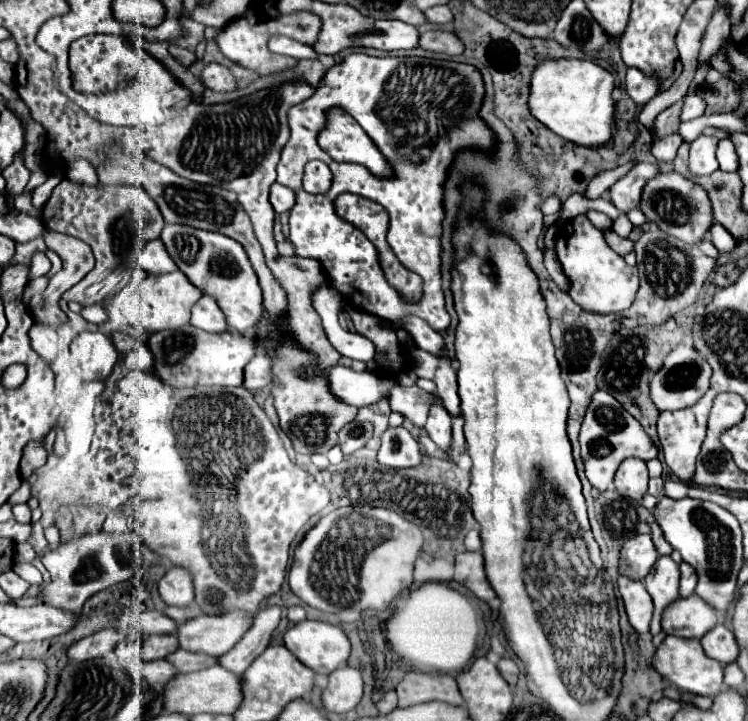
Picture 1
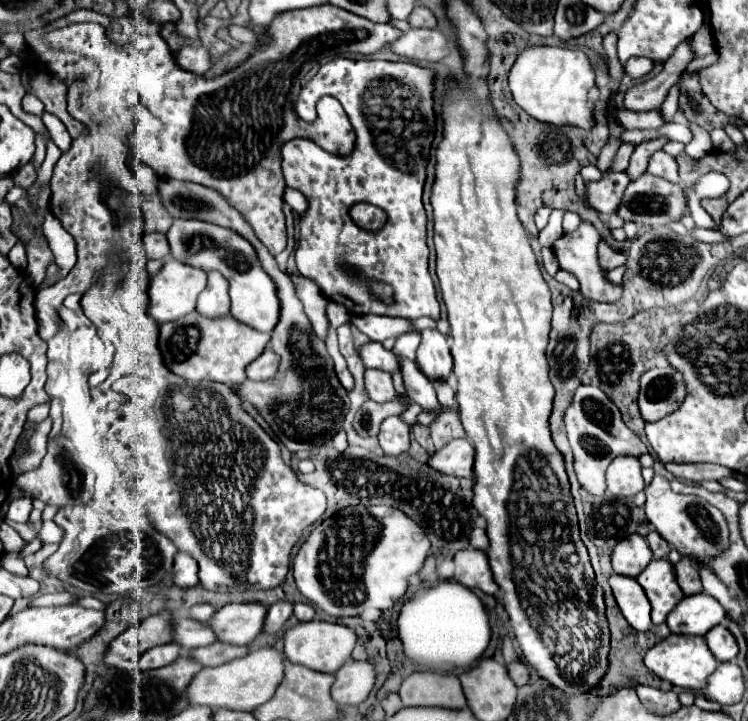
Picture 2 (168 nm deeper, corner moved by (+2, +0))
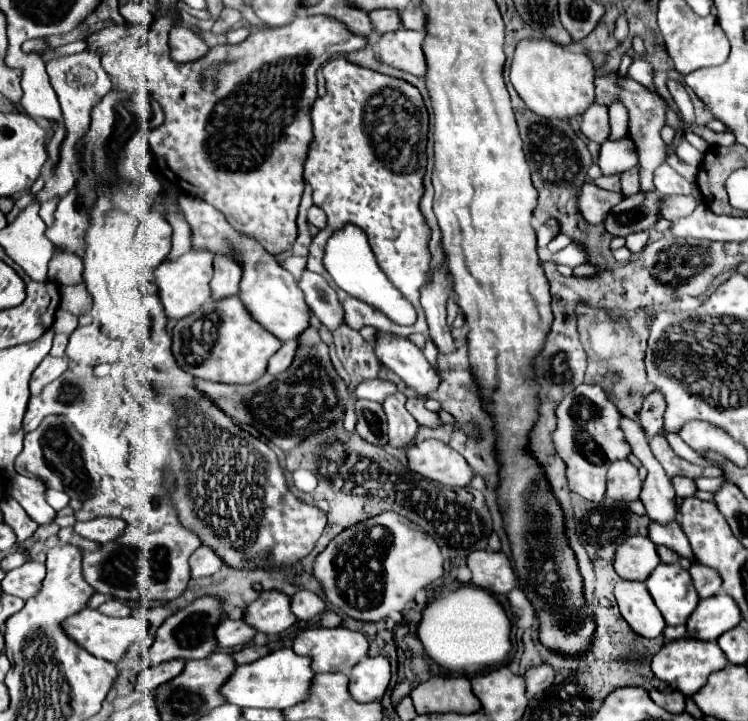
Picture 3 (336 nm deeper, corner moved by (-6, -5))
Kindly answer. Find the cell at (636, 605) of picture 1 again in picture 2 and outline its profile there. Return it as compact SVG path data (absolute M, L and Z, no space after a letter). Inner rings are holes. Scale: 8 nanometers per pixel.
M612 575L610 587L626 621L636 631L651 629L651 604L648 597L644 597L644 589L640 589L638 581L624 575Z

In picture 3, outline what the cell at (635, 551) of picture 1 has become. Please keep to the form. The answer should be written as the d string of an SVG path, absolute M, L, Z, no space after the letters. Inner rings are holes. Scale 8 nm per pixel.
M632 536L622 542L614 554L614 570L622 580L644 582L660 564L656 544L646 536Z

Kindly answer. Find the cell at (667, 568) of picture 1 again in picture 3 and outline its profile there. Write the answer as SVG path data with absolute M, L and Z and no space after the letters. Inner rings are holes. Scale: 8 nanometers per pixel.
M658 564L648 576L646 586L668 626L686 624L700 602L688 570L680 564Z

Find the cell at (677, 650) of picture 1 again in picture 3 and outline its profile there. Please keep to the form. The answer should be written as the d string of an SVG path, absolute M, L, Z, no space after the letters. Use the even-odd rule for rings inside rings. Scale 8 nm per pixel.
M682 638L674 642L666 642L654 656L652 656L652 672L656 678L664 680L674 690L680 690L684 696L696 694L708 680L708 676L716 670L722 670L728 664L728 658L720 650L718 642L704 642L694 638Z

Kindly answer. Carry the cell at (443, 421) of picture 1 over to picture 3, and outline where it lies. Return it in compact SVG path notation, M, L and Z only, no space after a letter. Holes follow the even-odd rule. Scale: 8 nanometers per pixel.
M376 332L374 352L384 366L398 374L404 384L418 392L422 398L428 398L428 394L436 390L438 378L434 374L434 368L424 358L422 350L408 338Z

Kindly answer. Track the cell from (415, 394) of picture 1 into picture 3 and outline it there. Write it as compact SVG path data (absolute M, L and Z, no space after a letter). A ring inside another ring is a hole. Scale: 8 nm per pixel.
M364 380L356 386L354 394L356 398L366 398L374 402L382 402L386 396L396 392L396 384L386 382L386 380Z

